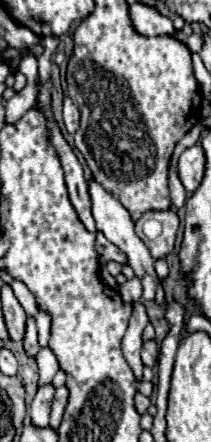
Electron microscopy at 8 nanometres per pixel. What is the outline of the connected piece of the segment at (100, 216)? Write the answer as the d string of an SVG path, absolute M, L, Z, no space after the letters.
M87 178L87 186L89 186L89 196L91 196L91 210L93 210L93 218L97 224L97 230L105 234L105 238L109 242L113 242L121 252L127 254L129 258L129 266L135 270L135 276L141 278L143 284L143 300L153 300L155 298L155 288L157 288L157 274L153 268L153 258L149 254L149 250L145 248L145 244L141 242L141 238L135 234L133 230L133 220L127 212L127 208L113 196L109 194L105 188L101 188L101 184L93 178Z

